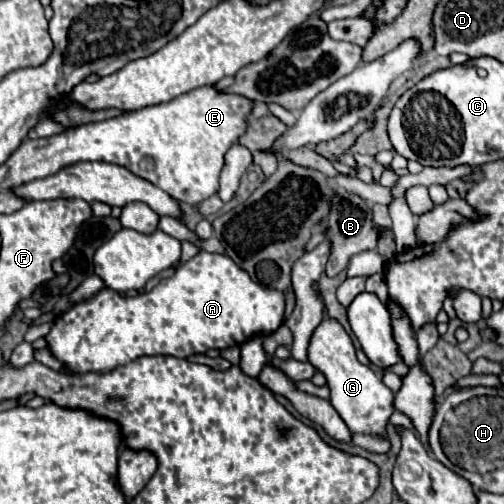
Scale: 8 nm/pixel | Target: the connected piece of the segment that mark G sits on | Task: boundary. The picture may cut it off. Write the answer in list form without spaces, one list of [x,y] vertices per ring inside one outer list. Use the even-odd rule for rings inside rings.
[[[325,318],[315,332],[311,334],[307,360],[327,378],[327,386],[331,390],[331,404],[347,424],[351,432],[361,434],[385,434],[387,418],[391,416],[393,408],[393,392],[379,380],[379,376],[365,364],[357,360],[355,346],[343,326],[333,320]]]

